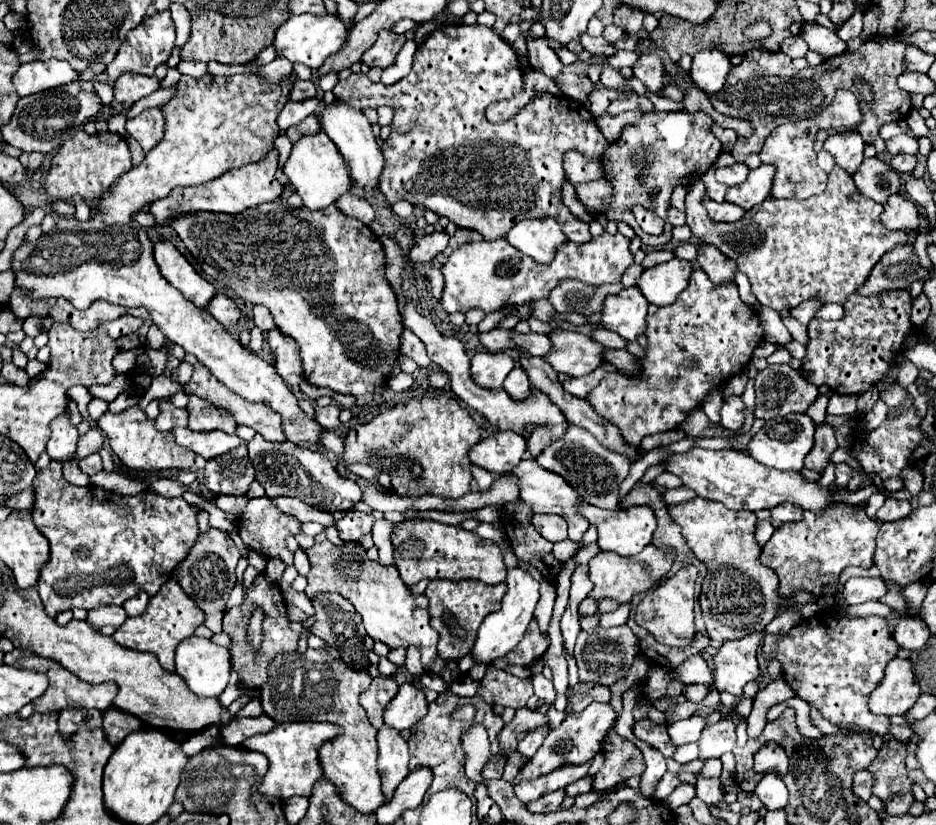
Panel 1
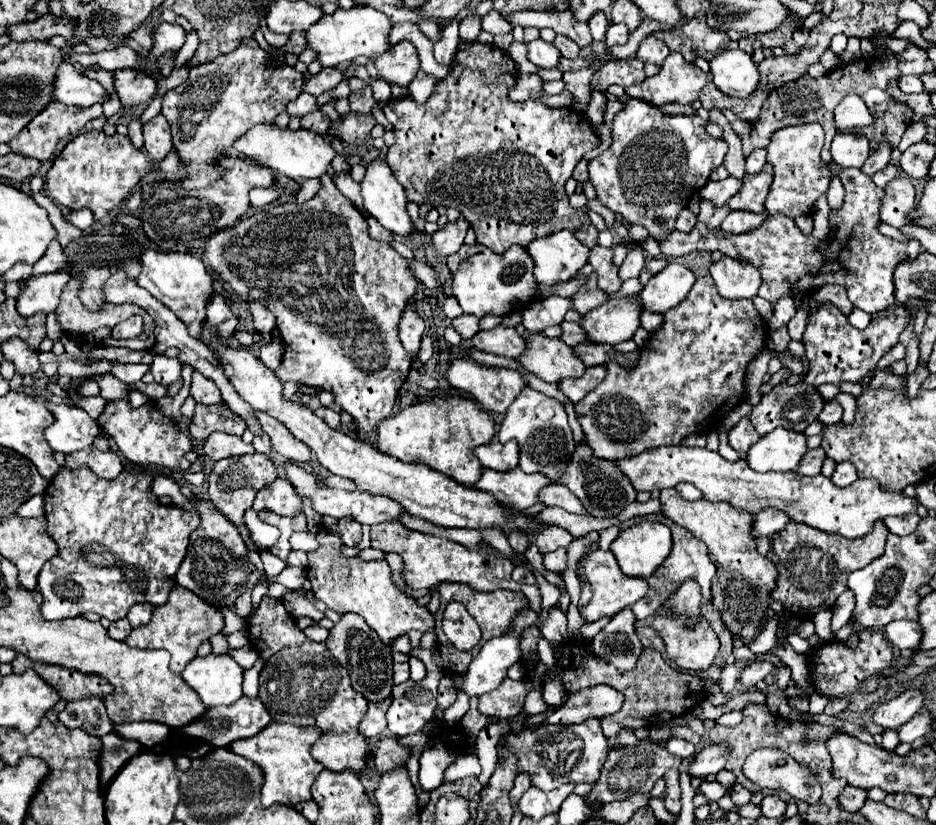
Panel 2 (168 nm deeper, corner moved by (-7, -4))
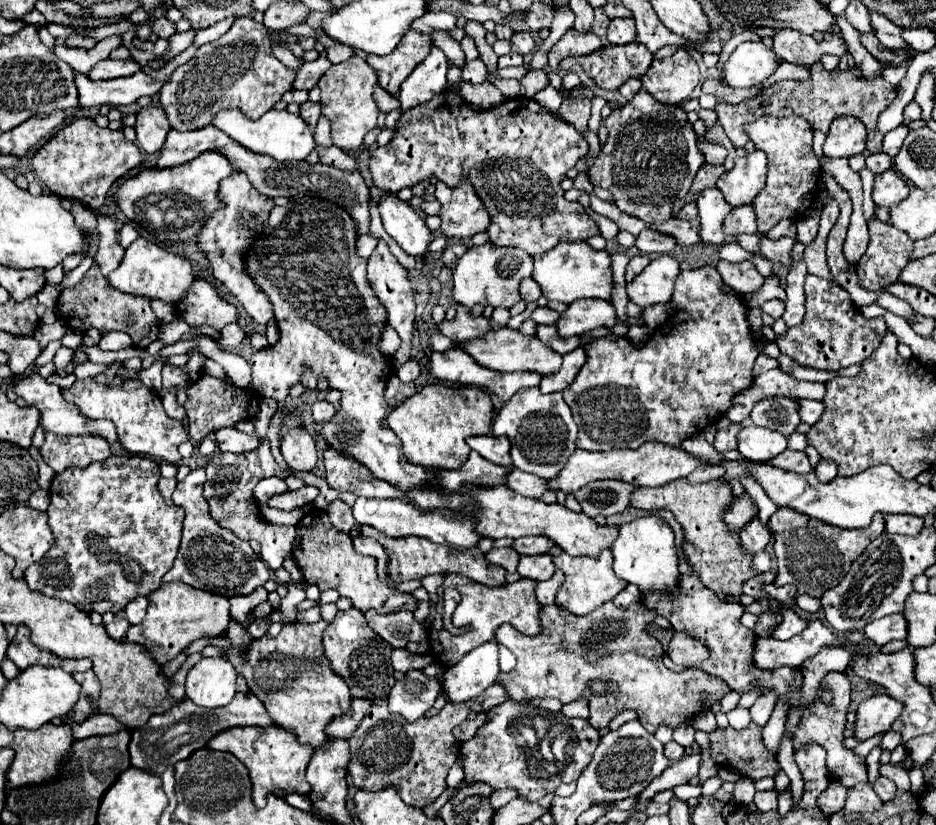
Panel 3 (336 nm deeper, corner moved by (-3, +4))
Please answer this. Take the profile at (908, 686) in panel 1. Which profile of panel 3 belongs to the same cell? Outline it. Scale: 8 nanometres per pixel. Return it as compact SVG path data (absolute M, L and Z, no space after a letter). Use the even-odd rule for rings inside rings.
M875 694L859 704L855 736L859 740L867 740L879 732L887 732L891 724L901 716L903 704L893 700L887 694Z

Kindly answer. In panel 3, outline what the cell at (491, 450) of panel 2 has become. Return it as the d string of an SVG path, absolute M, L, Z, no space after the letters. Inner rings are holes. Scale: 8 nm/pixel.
M471 436L467 438L467 444L471 450L479 452L485 460L499 464L499 466L511 466L511 456L509 456L509 440L505 436Z

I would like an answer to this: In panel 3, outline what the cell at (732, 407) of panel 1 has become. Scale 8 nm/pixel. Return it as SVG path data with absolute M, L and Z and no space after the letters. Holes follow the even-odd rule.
M731 424L723 430L719 430L717 436L715 436L715 444L713 444L717 448L717 452L735 450L737 448L737 434L739 434L741 428L743 428L743 424Z

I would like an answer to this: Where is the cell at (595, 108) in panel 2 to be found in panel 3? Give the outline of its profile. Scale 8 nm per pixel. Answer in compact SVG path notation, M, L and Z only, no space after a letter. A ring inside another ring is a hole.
M569 98L569 100L563 100L561 108L557 110L557 116L567 120L569 124L573 124L579 132L585 132L589 112L591 112L591 100L587 100L587 98Z

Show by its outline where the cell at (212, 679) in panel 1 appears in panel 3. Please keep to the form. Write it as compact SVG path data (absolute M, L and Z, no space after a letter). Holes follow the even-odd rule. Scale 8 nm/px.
M223 656L201 658L187 674L187 698L203 708L227 706L235 698L235 666Z

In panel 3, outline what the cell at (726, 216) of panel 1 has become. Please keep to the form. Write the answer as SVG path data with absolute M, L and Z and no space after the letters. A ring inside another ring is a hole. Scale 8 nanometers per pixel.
M739 206L733 208L727 214L727 220L723 220L723 234L725 236L737 236L737 234L755 234L757 232L757 220L751 206Z

